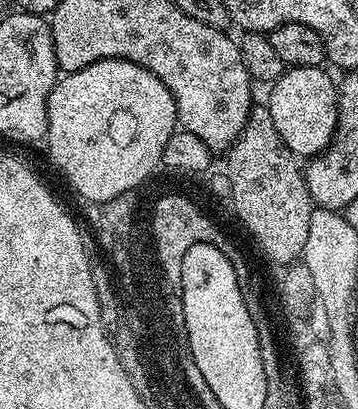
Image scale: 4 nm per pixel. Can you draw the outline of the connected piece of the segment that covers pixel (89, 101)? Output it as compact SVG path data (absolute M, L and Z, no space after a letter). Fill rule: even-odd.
M102 59L93 65L85 65L85 69L68 71L56 79L53 89L49 93L45 144L47 143L47 151L51 154L51 163L67 178L68 185L81 198L88 199L89 202L96 203L96 205L112 201L113 198L125 193L133 185L147 183L150 180L150 175L155 170L160 170L165 153L165 144L169 142L169 137L173 137L175 130L177 130L177 109L173 101L173 93L169 93L169 89L165 89L165 85L161 85L161 81L157 81L157 77L153 77L153 73L149 73L149 69L141 69L141 65L133 65L124 59Z

